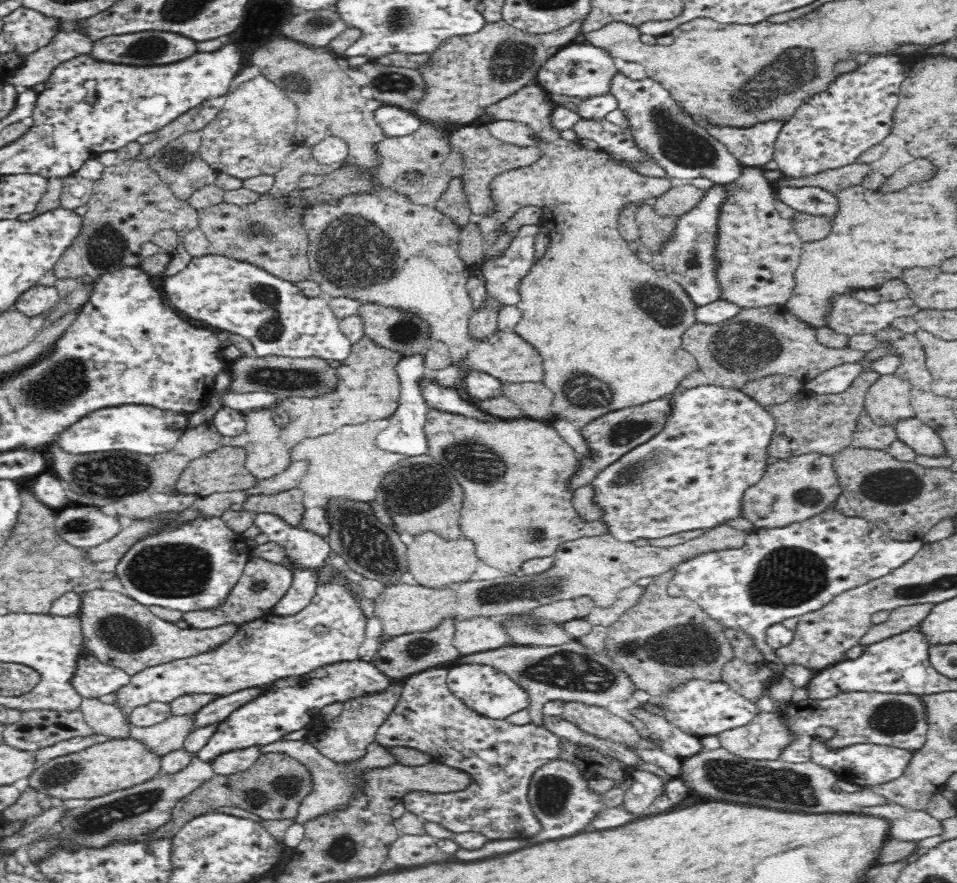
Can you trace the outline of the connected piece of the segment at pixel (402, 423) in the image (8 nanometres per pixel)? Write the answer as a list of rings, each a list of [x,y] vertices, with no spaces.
[[[424,356],[402,357],[396,365],[395,371],[398,373],[401,382],[399,405],[396,412],[389,418],[389,426],[374,438],[374,445],[380,450],[404,454],[404,456],[408,457],[426,456],[428,455],[429,448],[424,427],[427,421],[427,412],[430,408],[424,403],[422,391],[420,391],[420,385],[418,385],[418,380],[424,378],[428,373],[424,366]]]

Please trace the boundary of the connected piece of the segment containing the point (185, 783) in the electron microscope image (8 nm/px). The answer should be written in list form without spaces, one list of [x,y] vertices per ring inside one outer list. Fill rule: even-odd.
[[[197,756],[186,768],[173,775],[155,775],[142,784],[117,790],[98,798],[86,800],[83,806],[66,810],[60,823],[42,838],[29,845],[28,860],[37,865],[53,855],[54,851],[99,849],[112,843],[134,841],[151,830],[162,828],[171,821],[174,808],[180,800],[193,793],[200,785],[215,775],[210,762]]]

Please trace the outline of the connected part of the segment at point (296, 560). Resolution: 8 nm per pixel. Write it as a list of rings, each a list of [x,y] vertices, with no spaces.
[[[268,512],[258,513],[253,519],[253,524],[260,529],[260,532],[269,536],[270,541],[276,542],[276,544],[283,548],[285,556],[289,558],[291,563],[291,586],[288,592],[273,606],[271,614],[277,617],[298,614],[312,602],[312,598],[316,594],[319,586],[319,574],[328,565],[328,554],[331,551],[331,546],[323,535],[314,534],[300,527],[289,525],[278,514],[270,514]]]

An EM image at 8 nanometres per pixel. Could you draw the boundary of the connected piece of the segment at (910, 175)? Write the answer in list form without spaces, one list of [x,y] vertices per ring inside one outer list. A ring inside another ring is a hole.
[[[915,159],[898,169],[888,178],[884,179],[883,185],[878,189],[884,193],[896,192],[906,188],[915,182],[922,182],[932,178],[936,167],[928,159]]]

